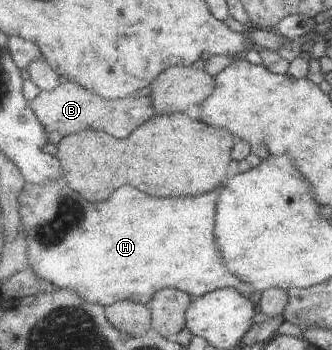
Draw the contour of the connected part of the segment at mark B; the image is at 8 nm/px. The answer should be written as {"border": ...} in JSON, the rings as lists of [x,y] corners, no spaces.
{"border":[[[70,81],[60,84],[53,90],[40,91],[33,100],[29,101],[29,105],[33,108],[34,113],[38,115],[38,119],[41,119],[47,133],[56,131],[62,138],[70,135],[70,133],[80,133],[80,131],[92,129],[92,131],[105,131],[110,135],[114,135],[114,137],[124,137],[126,139],[144,121],[148,121],[150,117],[156,115],[149,95],[140,99],[130,97],[130,99],[109,100],[84,89],[78,83]]]}

